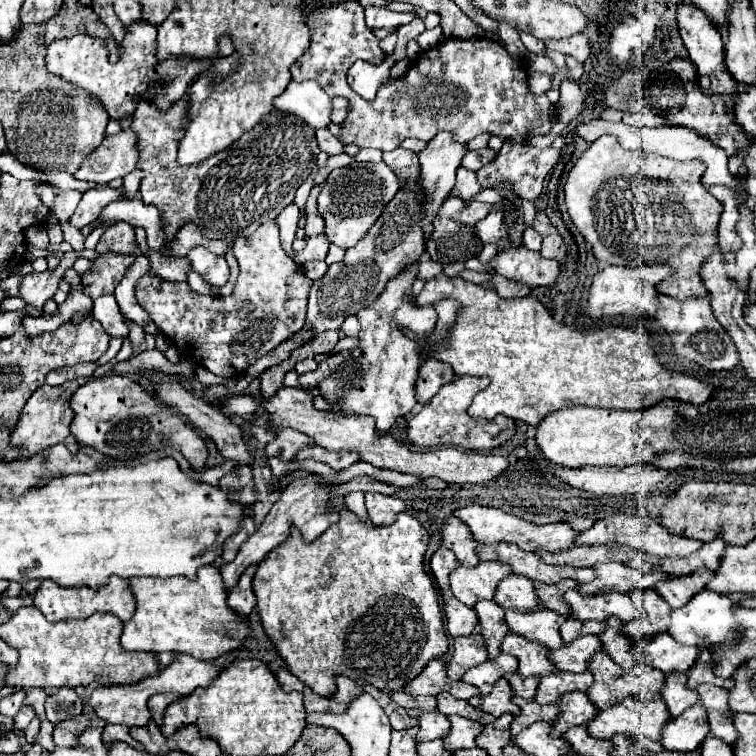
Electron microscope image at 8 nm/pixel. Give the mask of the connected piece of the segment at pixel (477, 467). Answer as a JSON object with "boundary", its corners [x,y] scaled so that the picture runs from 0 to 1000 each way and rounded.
{"boundary":[[[370,513],[365,524],[354,529],[336,529],[336,526],[299,526],[296,537],[302,545],[320,548],[320,553],[331,556],[331,548],[341,537],[349,537],[357,545],[357,556],[362,563],[373,566],[389,566],[410,579],[415,585],[437,598],[447,595],[460,595],[460,598],[474,598],[479,611],[489,611],[497,619],[516,619],[526,624],[540,624],[540,627],[556,627],[556,630],[579,630],[590,638],[603,638],[603,640],[638,640],[648,638],[659,630],[664,630],[675,611],[667,603],[653,603],[653,601],[632,601],[627,595],[611,595],[611,593],[585,593],[585,595],[566,595],[566,598],[550,598],[521,582],[516,574],[500,577],[495,571],[495,553],[489,550],[452,550],[452,548],[439,548],[439,545],[423,545],[413,537],[413,521],[407,521],[399,513]]]}

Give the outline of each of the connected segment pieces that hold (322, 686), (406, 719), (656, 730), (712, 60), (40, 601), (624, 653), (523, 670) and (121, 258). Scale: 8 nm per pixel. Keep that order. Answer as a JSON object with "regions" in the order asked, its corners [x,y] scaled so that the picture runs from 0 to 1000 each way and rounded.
{"regions":[[[[450,669],[444,680],[447,690],[415,717],[402,717],[397,701],[386,696],[381,714],[341,746],[333,778],[349,836],[381,878],[381,886],[423,921],[442,918],[442,894],[447,892],[481,897],[500,913],[532,913],[566,873],[593,862],[579,786],[558,746],[566,706],[537,677],[529,677],[516,696],[484,693],[458,669]]],[[[508,918],[508,921],[503,921],[503,931],[505,931],[508,942],[513,944],[516,958],[519,958],[519,963],[521,963],[521,966],[545,963],[545,960],[550,960],[550,958],[553,958],[553,952],[550,952],[550,950],[540,947],[540,944],[537,944],[537,939],[534,939],[532,934],[526,934],[526,931],[524,931],[519,923],[513,923],[511,918]]],[[[825,923],[823,929],[791,939],[788,950],[775,958],[778,971],[786,976],[804,979],[812,971],[823,974],[854,974],[860,979],[873,979],[876,960],[886,952],[881,931],[876,926],[844,926]]],[[[902,5],[894,11],[894,26],[897,26],[897,40],[902,48],[902,56],[913,71],[913,79],[918,82],[923,101],[929,106],[937,106],[937,124],[952,124],[952,127],[963,127],[966,132],[971,132],[971,124],[976,124],[976,111],[971,108],[971,103],[966,103],[966,95],[960,93],[958,85],[958,58],[955,58],[955,48],[952,42],[942,34],[942,29],[934,24],[934,19],[929,19],[929,13],[923,13],[915,5]]],[[[148,762],[140,775],[132,780],[119,780],[116,775],[98,775],[82,778],[66,767],[56,767],[53,778],[45,783],[45,802],[63,817],[63,820],[90,820],[90,817],[114,817],[127,810],[143,810],[167,823],[177,812],[177,791],[167,767]]],[[[804,817],[802,820],[802,833],[796,839],[791,839],[794,849],[796,849],[796,860],[802,865],[807,865],[807,870],[820,878],[825,886],[833,886],[841,878],[839,870],[839,852],[833,844],[828,844],[820,836],[823,823],[817,817]]],[[[677,836],[667,841],[661,852],[661,862],[685,870],[688,876],[685,892],[690,894],[722,894],[728,889],[735,889],[733,878],[722,870],[722,862],[725,862],[722,854],[714,854],[712,849],[701,849]]],[[[132,336],[127,344],[122,344],[122,354],[108,362],[111,384],[119,394],[130,394],[135,389],[148,389],[151,376],[164,365],[167,354],[177,347],[180,336]]]]}

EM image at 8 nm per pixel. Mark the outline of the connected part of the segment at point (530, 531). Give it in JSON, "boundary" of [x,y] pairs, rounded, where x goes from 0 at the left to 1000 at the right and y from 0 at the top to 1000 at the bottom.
{"boundary":[[[619,667],[619,669],[608,669],[601,675],[601,683],[608,685],[624,704],[630,717],[675,717],[683,720],[685,725],[696,728],[696,730],[706,730],[712,722],[722,725],[722,728],[746,728],[759,722],[759,712],[765,709],[765,704],[759,704],[749,690],[738,690],[738,693],[704,693],[696,690],[680,680],[672,680],[661,672],[651,672],[651,669],[638,669],[638,667]]]}

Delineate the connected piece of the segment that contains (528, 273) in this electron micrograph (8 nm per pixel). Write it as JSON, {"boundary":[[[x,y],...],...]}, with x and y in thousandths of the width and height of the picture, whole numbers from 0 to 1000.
{"boundary":[[[693,325],[683,328],[683,331],[675,328],[669,333],[656,336],[651,344],[651,354],[656,357],[656,362],[664,362],[683,373],[690,373],[701,381],[725,378],[741,362],[738,347],[722,344],[714,339],[714,333],[696,331]]]}

